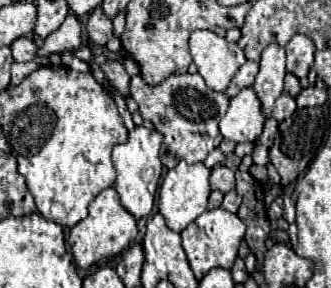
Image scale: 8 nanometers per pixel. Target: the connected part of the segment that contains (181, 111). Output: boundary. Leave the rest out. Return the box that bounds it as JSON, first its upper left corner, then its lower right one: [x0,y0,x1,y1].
[130,73,228,169]

